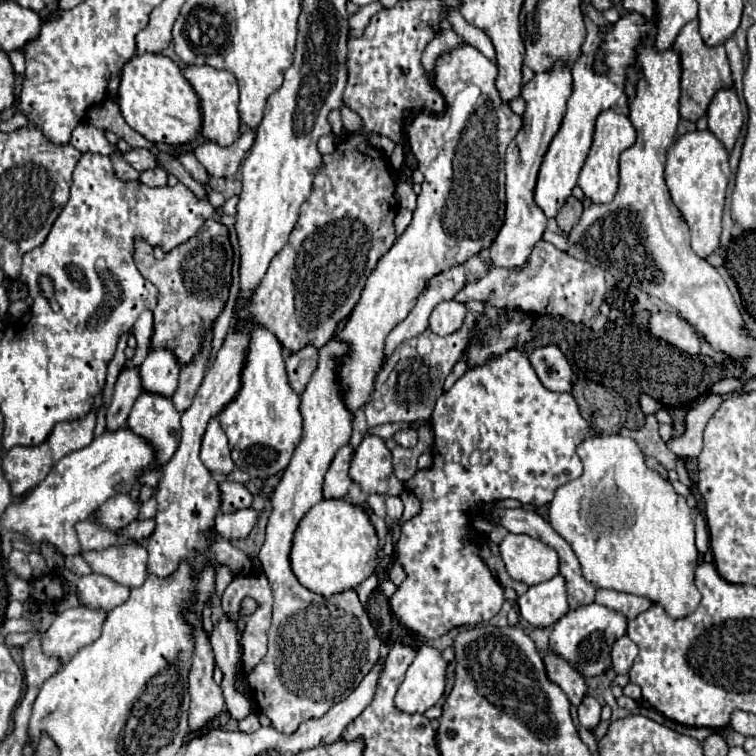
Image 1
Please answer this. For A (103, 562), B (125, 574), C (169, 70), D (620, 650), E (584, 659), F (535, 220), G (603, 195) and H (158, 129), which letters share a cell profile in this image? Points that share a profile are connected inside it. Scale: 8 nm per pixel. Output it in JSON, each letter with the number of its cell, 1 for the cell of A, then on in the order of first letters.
{"A":1,"B":1,"C":2,"D":3,"E":4,"F":5,"G":6,"H":2}

